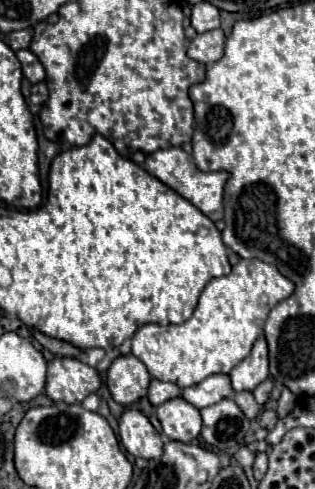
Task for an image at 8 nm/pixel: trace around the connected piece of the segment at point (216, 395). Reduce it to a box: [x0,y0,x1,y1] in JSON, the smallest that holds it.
[182,374,234,410]

